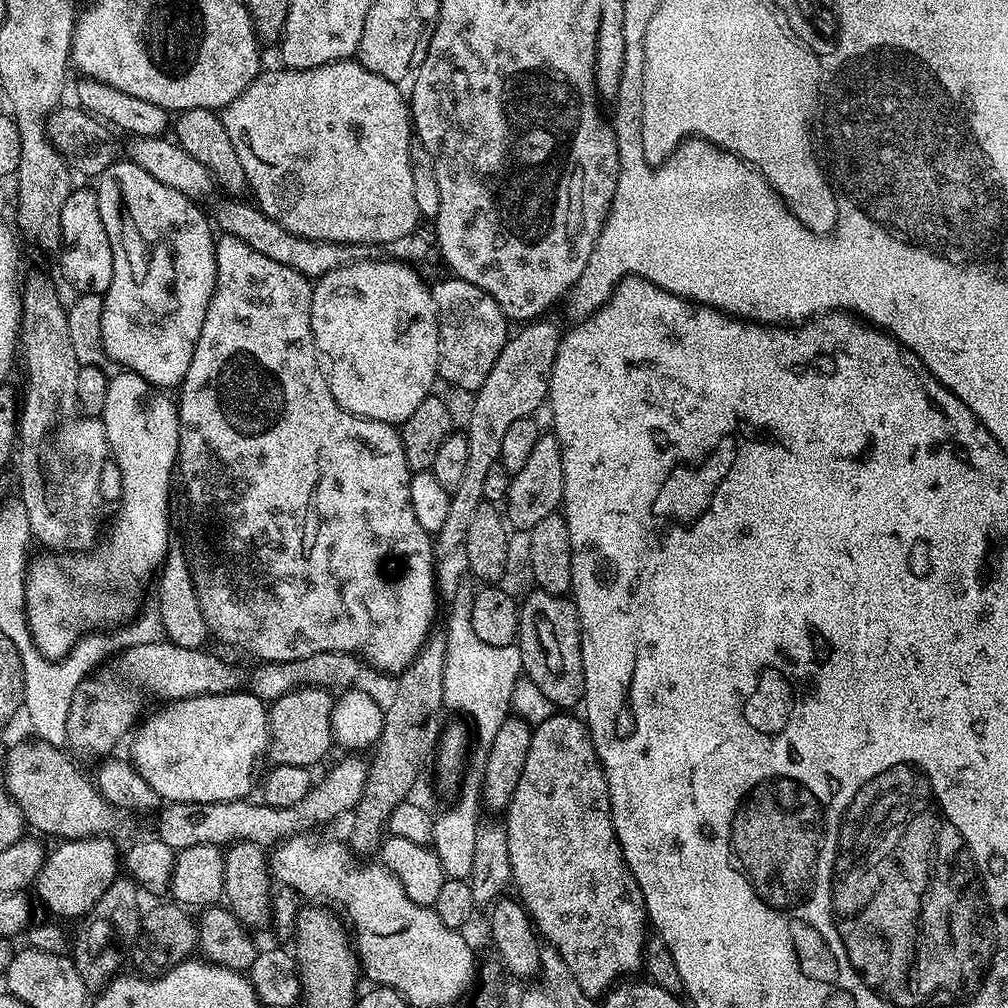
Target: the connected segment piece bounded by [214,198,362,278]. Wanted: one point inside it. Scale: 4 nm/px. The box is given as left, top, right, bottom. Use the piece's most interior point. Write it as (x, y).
(313, 258)

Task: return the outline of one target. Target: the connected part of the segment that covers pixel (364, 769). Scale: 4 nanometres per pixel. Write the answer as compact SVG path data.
M348 754L345 760L340 760L328 772L328 777L324 781L317 783L312 791L306 794L306 798L302 802L298 802L294 806L286 806L285 808L275 808L263 802L255 802L245 798L242 800L227 800L226 802L171 802L163 805L164 809L160 812L160 832L158 838L173 850L181 848L189 848L190 846L202 846L203 844L214 844L217 846L227 846L234 844L238 840L249 840L261 846L275 846L281 840L297 834L307 833L315 824L328 824L340 819L343 812L349 812L358 802L358 798L364 793L366 786L366 778L368 777L369 761L364 760L363 755Z

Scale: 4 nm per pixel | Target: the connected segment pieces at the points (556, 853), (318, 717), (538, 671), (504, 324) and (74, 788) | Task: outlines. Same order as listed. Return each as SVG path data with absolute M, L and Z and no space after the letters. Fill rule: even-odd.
M553 714L533 727L526 764L522 766L522 778L518 778L503 821L512 884L516 888L514 892L528 919L532 921L535 931L558 950L578 986L582 986L588 996L600 998L617 982L641 971L646 913L644 896L620 852L620 842L612 825L608 783L604 768L596 757L596 747L592 745L588 725L579 715L572 715L576 714Z
M307 686L302 688L295 688L292 692L286 693L284 696L280 696L277 700L271 701L270 707L268 708L268 747L266 749L267 755L272 755L270 758L272 764L289 764L290 766L302 766L308 768L316 764L324 755L327 754L331 748L334 748L334 741L332 738L332 705L334 703L333 697L330 695L329 689L327 688L309 688Z
M532 590L520 604L520 635L523 675L557 709L572 710L584 699L584 675L582 674L582 650L580 649L580 619L571 599L549 592Z
M447 278L434 288L436 310L440 321L440 370L441 381L461 388L467 394L486 382L486 374L494 370L502 346L510 335L510 321L503 310L478 286L465 280Z
M31 738L16 744L8 752L4 760L3 787L7 788L8 795L12 801L20 807L20 813L24 815L25 821L32 824L40 832L48 836L60 836L61 841L81 840L83 836L102 836L111 833L111 828L116 824L117 809L107 804L96 791L93 781L88 780L72 765L71 755L63 756L61 749L54 744L48 744L45 740Z

